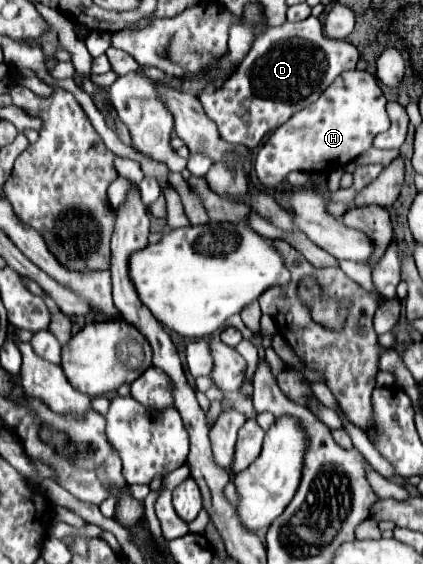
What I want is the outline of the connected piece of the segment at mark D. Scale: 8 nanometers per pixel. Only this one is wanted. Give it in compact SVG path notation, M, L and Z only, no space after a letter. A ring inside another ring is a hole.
M317 17L299 23L287 21L281 27L269 27L265 35L253 43L247 59L239 63L225 85L219 91L203 91L199 99L223 141L255 149L267 133L319 99L341 71L355 69L357 59L359 51L351 43L323 35Z

